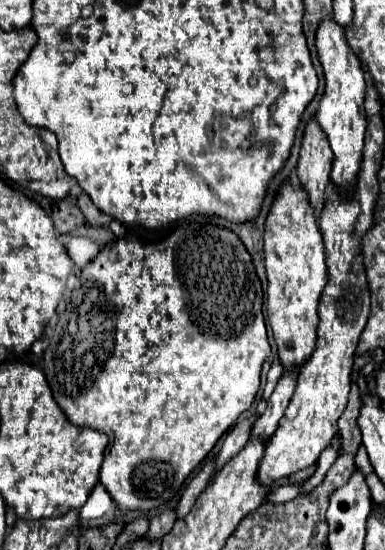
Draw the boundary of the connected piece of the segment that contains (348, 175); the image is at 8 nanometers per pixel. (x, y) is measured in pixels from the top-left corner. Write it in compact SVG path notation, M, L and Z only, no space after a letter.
M322 18L316 30L316 50L318 60L324 70L324 94L316 112L316 118L322 130L328 136L328 142L334 152L332 164L332 182L340 186L342 192L350 194L356 184L356 172L360 170L362 162L362 148L364 148L364 134L366 134L366 114L364 114L364 72L360 68L360 60L350 50L346 42L346 30L332 18Z

